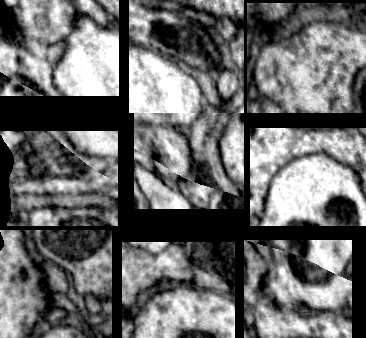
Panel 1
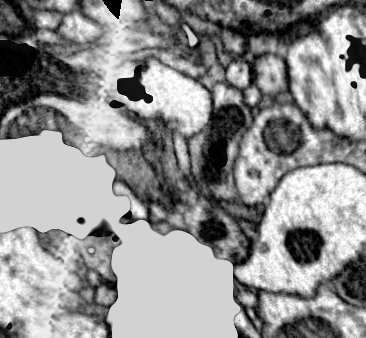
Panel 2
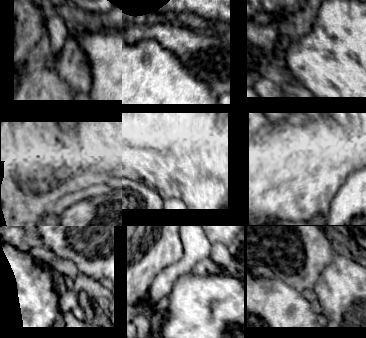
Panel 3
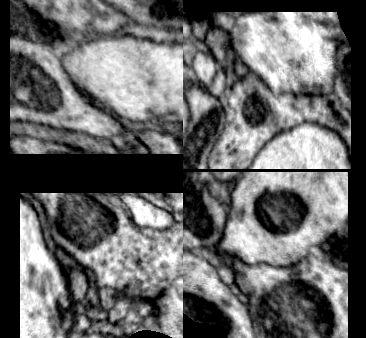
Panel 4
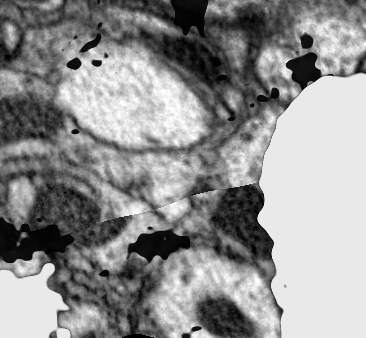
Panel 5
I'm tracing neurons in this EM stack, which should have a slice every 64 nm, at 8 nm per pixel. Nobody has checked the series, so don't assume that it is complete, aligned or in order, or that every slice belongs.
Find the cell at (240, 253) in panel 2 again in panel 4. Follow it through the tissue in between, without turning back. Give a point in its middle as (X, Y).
(195, 220)

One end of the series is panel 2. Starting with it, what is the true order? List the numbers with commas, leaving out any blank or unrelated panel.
2, 4, 1, 5, 3

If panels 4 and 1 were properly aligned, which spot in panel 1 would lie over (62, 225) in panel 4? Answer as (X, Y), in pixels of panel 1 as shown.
(53, 238)

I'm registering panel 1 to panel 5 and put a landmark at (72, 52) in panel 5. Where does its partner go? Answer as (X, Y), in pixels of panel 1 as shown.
(69, 24)

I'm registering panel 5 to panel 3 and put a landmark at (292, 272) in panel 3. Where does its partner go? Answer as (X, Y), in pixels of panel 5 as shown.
(266, 258)

